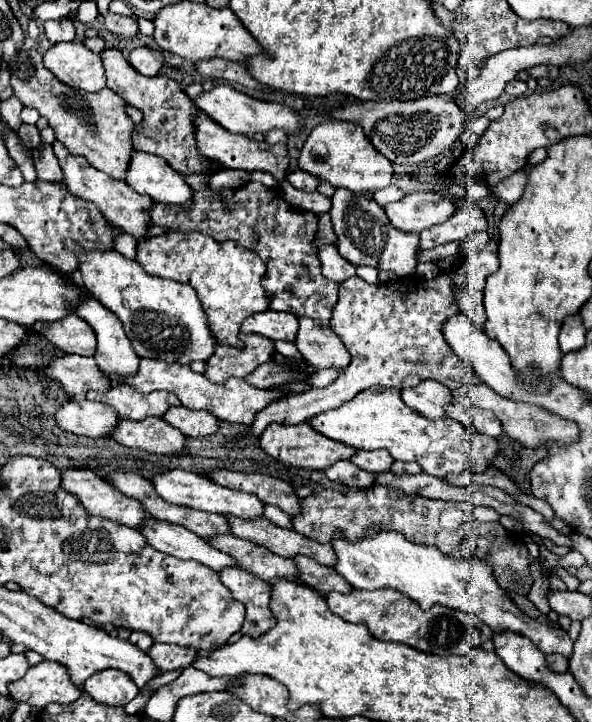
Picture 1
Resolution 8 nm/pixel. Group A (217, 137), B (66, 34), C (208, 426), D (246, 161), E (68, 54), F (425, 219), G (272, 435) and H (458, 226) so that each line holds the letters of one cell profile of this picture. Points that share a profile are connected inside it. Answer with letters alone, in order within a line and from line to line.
A D
B
C
E
F
G
H

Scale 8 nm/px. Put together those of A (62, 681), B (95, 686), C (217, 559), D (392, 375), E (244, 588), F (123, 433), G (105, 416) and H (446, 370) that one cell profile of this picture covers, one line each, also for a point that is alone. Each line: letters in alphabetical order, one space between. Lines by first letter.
A
B
C
D H
E
F
G

